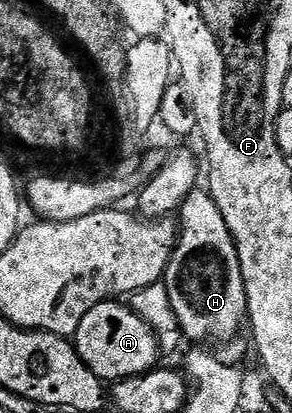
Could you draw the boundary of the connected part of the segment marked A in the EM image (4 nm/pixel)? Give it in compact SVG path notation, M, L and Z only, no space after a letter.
M122 301L98 303L96 309L87 313L84 321L80 321L76 346L79 357L88 365L88 369L92 369L92 373L96 373L103 381L145 375L155 370L157 363L154 362L160 356L159 340L153 328Z

